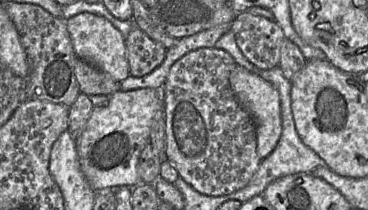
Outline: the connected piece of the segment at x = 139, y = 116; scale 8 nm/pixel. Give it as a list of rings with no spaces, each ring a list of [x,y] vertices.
[[[163,87],[119,90],[110,95],[105,104],[94,106],[83,132],[76,139],[81,170],[94,191],[140,184],[137,171],[139,156],[150,143],[154,116],[163,108]]]

